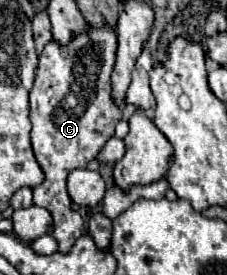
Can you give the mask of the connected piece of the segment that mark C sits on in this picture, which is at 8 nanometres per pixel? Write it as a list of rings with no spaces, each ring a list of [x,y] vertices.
[[[106,23],[102,27],[90,27],[84,33],[74,33],[72,41],[66,45],[56,43],[54,39],[42,49],[40,53],[40,63],[38,63],[38,71],[36,71],[36,81],[34,87],[30,91],[30,121],[32,121],[32,149],[34,155],[46,175],[44,183],[34,187],[34,205],[40,205],[44,209],[48,209],[54,217],[54,227],[52,227],[52,237],[56,237],[58,245],[60,245],[60,253],[68,253],[72,243],[84,235],[84,221],[80,217],[80,213],[70,209],[70,195],[66,191],[66,177],[72,169],[86,169],[86,165],[98,155],[98,151],[104,147],[104,143],[114,135],[114,127],[116,123],[122,119],[122,111],[112,103],[110,91],[110,73],[116,61],[116,47],[118,47],[118,39],[116,39],[116,29],[114,27],[106,27]]]

